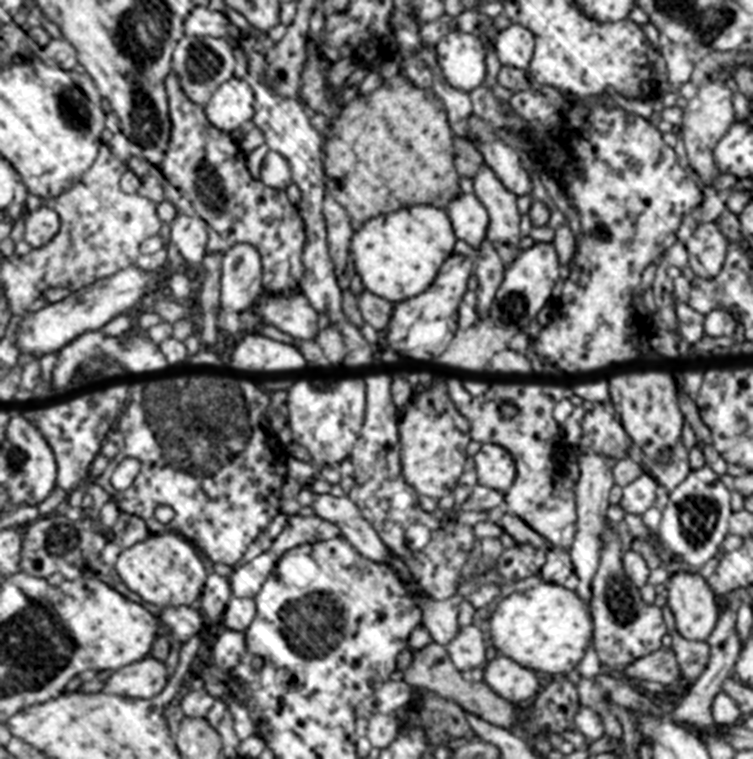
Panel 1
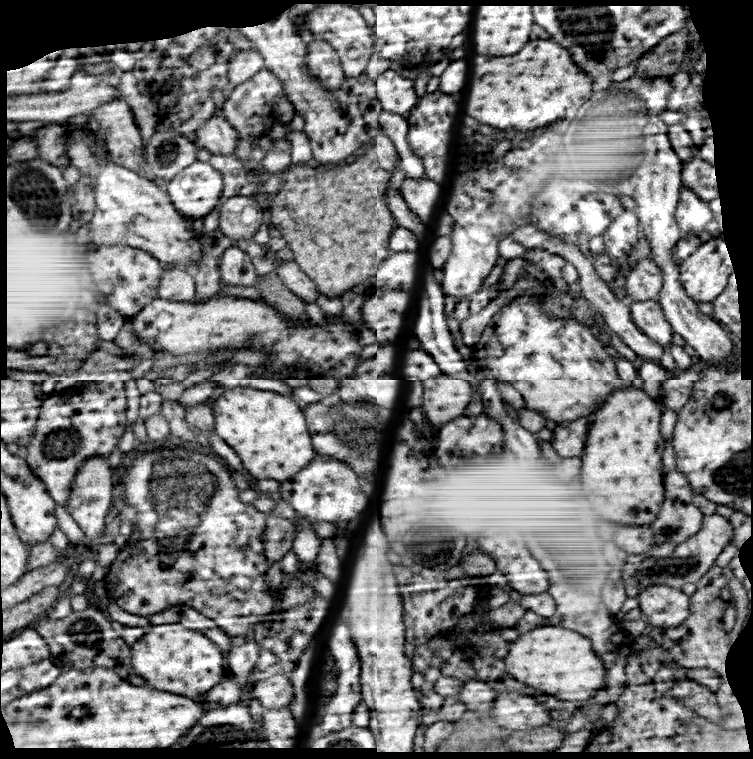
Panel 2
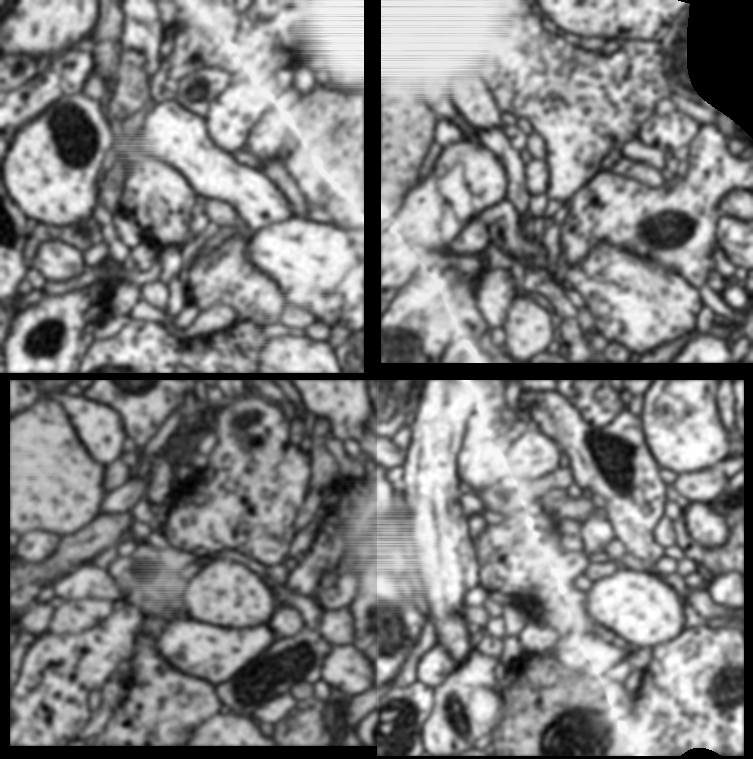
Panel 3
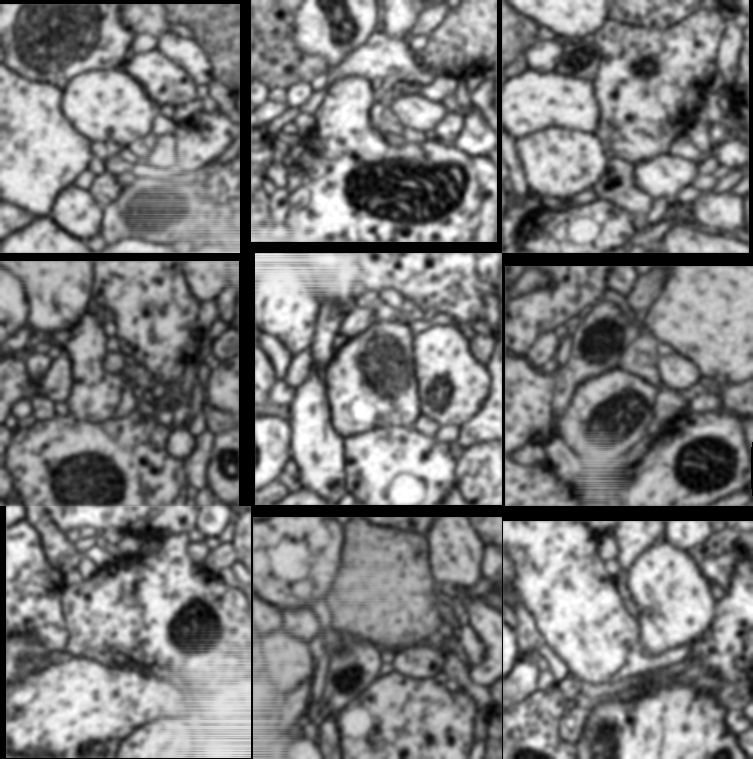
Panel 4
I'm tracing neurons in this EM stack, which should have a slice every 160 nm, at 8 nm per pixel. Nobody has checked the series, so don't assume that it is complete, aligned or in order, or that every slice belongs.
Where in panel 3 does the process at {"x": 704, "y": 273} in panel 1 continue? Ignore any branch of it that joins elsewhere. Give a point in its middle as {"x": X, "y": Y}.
{"x": 740, "y": 204}

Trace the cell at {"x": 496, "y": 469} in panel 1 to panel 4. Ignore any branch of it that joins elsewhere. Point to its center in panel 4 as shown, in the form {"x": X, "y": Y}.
{"x": 206, "y": 270}

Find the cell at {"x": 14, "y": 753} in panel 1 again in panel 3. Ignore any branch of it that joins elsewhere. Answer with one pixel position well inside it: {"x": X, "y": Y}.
{"x": 165, "y": 706}

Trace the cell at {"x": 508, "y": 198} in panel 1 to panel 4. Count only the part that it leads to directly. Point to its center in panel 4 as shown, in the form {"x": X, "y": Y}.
{"x": 286, "y": 659}

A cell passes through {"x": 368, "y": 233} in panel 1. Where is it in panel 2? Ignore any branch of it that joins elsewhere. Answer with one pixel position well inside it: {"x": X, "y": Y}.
{"x": 389, "y": 305}

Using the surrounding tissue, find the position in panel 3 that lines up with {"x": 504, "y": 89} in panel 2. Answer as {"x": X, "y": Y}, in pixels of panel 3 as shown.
{"x": 590, "y": 4}

